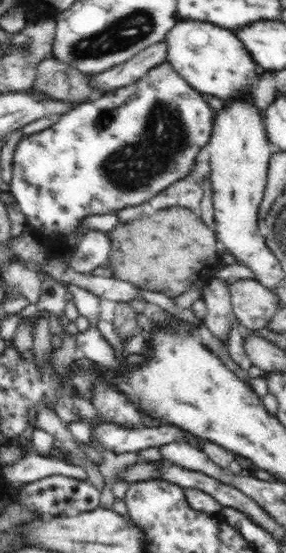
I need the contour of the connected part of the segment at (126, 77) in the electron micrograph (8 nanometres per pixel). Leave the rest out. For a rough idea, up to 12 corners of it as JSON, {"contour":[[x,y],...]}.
{"contour":[[153,43],[125,61],[91,74],[101,94],[131,85],[167,59]]}

